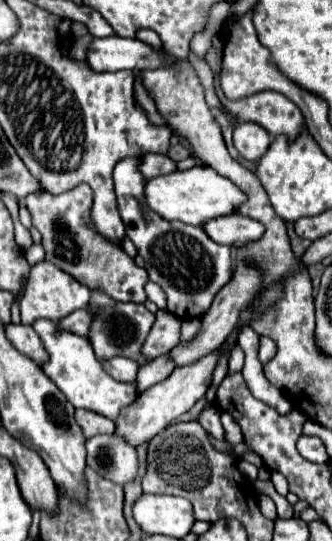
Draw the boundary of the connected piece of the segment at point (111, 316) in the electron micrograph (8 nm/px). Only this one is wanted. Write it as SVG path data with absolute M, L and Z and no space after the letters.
M92 292L90 304L108 304L108 312L104 316L96 316L96 324L92 324L92 336L90 342L94 346L94 354L98 360L108 360L112 356L128 356L136 360L140 366L148 362L140 352L144 338L148 336L156 316L144 306L134 302L114 302L112 298L104 296L102 292Z

